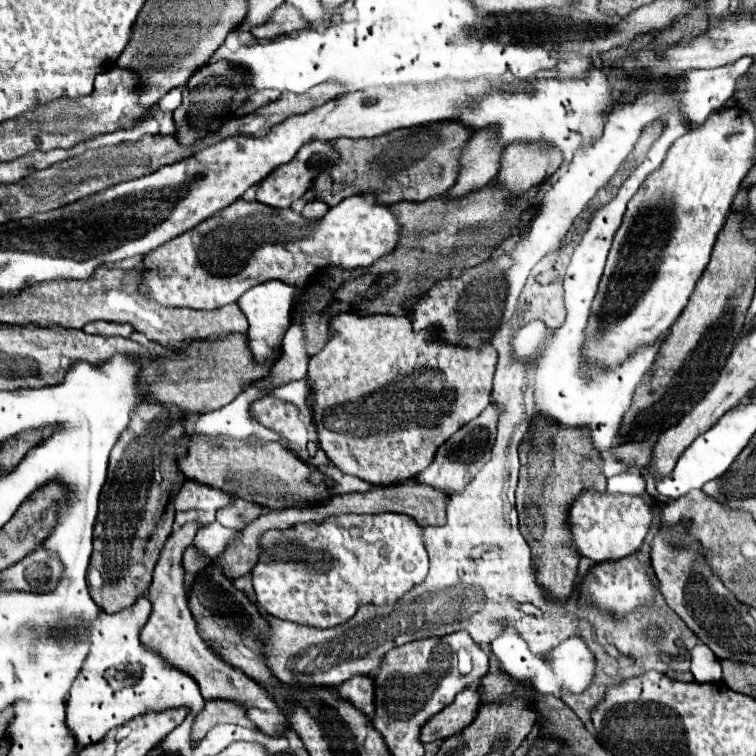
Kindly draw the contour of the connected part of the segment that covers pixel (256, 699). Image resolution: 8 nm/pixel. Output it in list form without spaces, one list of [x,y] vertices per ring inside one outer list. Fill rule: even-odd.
[[[188,522],[182,528],[174,530],[172,536],[166,540],[164,550],[160,554],[160,560],[154,568],[154,578],[152,584],[148,588],[150,592],[150,602],[154,606],[152,618],[148,620],[148,624],[144,626],[140,638],[144,644],[148,644],[150,648],[154,648],[156,652],[160,652],[170,664],[174,664],[176,668],[188,672],[190,676],[196,678],[200,692],[204,694],[204,700],[216,700],[216,698],[224,698],[230,702],[240,702],[240,706],[244,706],[248,718],[266,734],[278,734],[284,732],[288,728],[286,722],[286,714],[278,708],[276,700],[264,690],[260,688],[254,680],[250,680],[248,676],[244,676],[240,670],[232,668],[228,662],[224,662],[198,634],[196,630],[196,622],[188,610],[188,588],[186,588],[186,572],[182,566],[182,554],[184,550],[192,544],[194,534],[200,526],[196,522]]]

